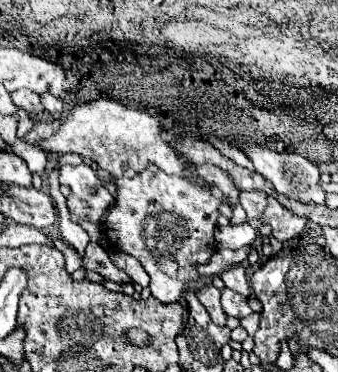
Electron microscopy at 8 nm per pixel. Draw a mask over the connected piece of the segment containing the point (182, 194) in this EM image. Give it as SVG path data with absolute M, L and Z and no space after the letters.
M149 166L135 178L121 176L117 178L117 196L115 206L107 214L105 222L101 224L105 240L115 246L119 252L125 252L141 262L145 272L149 274L149 290L161 302L179 302L185 290L195 288L195 282L201 278L197 272L199 264L209 262L211 254L215 252L215 226L217 226L217 206L219 200L211 196L211 192L203 186L193 186L187 178L169 176L163 170Z

